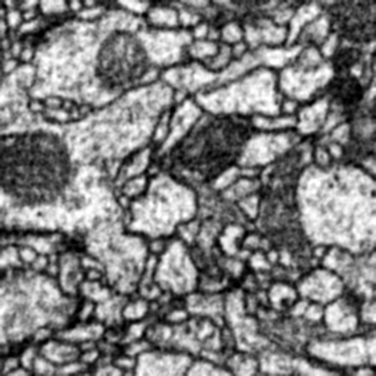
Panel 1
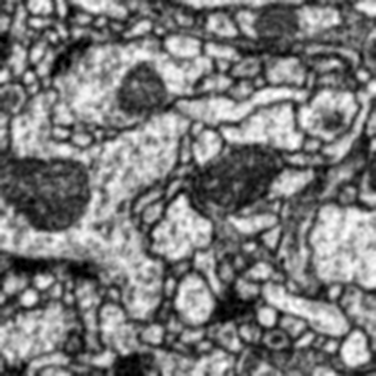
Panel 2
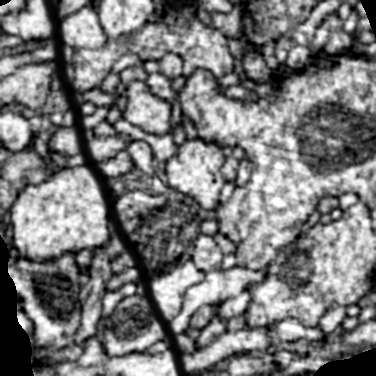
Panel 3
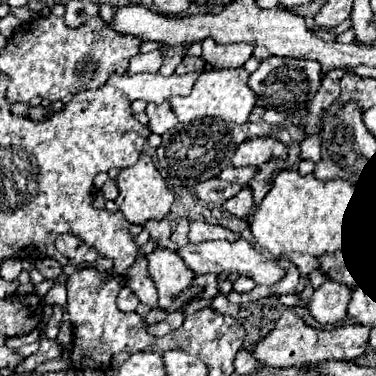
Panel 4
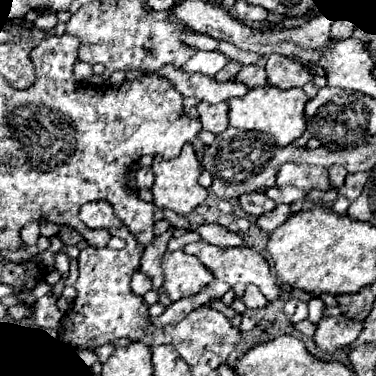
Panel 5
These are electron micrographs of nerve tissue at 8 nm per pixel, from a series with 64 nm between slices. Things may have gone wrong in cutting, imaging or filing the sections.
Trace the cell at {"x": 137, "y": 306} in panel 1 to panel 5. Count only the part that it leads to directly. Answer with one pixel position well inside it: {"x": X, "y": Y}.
{"x": 142, "y": 284}

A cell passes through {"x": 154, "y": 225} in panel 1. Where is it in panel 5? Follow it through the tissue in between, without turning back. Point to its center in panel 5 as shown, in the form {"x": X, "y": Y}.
{"x": 176, "y": 188}

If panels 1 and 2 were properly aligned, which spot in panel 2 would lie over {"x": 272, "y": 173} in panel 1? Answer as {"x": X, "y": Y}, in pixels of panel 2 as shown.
{"x": 290, "y": 207}

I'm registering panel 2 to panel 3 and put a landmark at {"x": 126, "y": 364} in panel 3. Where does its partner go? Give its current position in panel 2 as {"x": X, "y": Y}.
{"x": 353, "y": 84}

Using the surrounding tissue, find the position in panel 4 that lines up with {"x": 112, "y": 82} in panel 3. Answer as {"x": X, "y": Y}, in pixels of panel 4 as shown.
{"x": 179, "y": 313}

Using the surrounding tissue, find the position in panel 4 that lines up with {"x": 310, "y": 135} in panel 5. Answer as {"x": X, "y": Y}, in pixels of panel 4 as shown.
{"x": 260, "y": 110}

